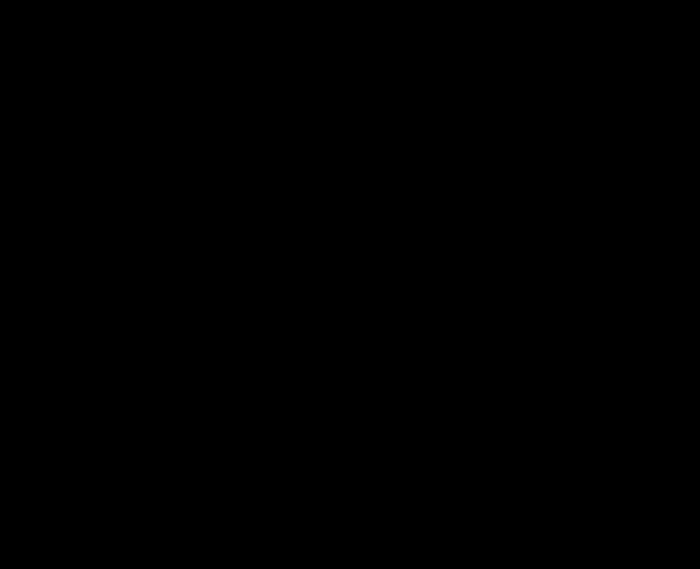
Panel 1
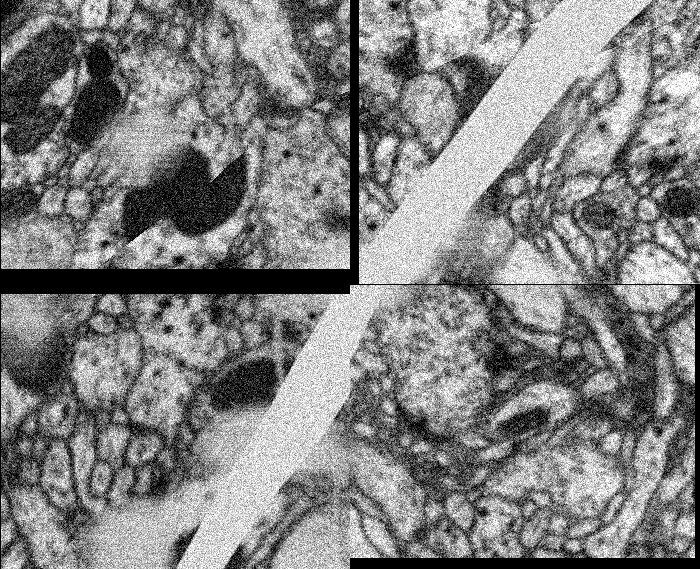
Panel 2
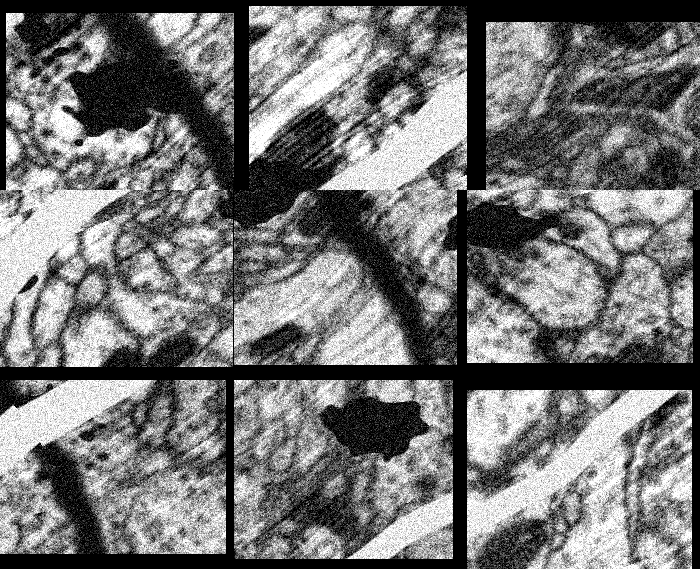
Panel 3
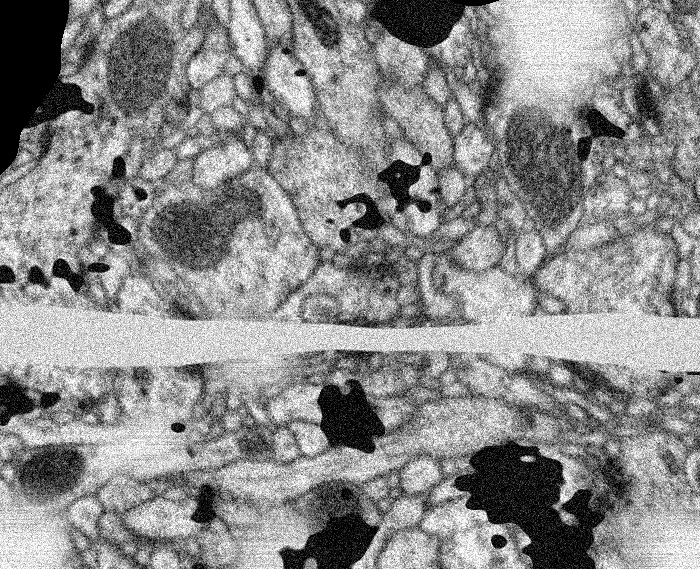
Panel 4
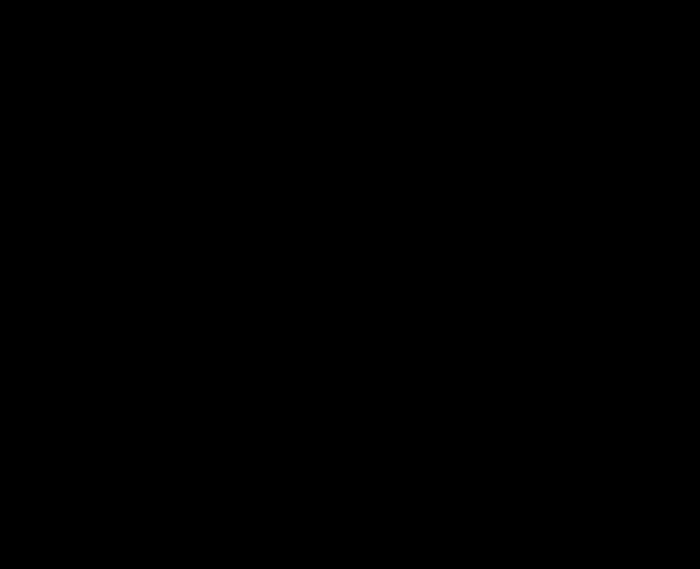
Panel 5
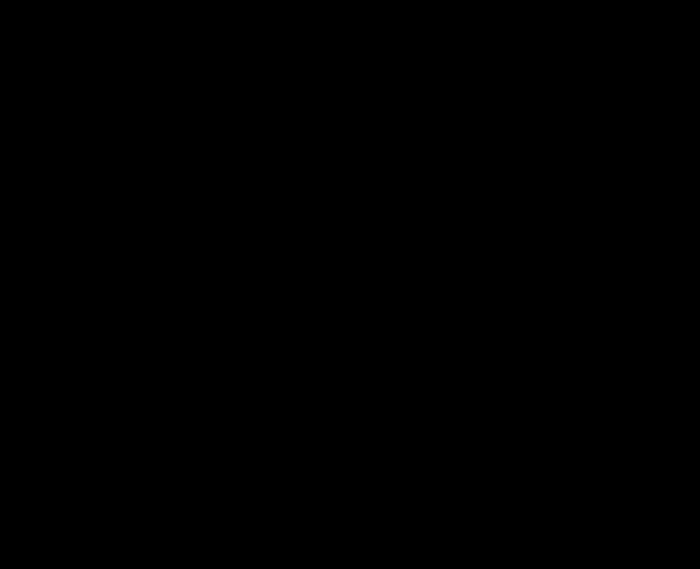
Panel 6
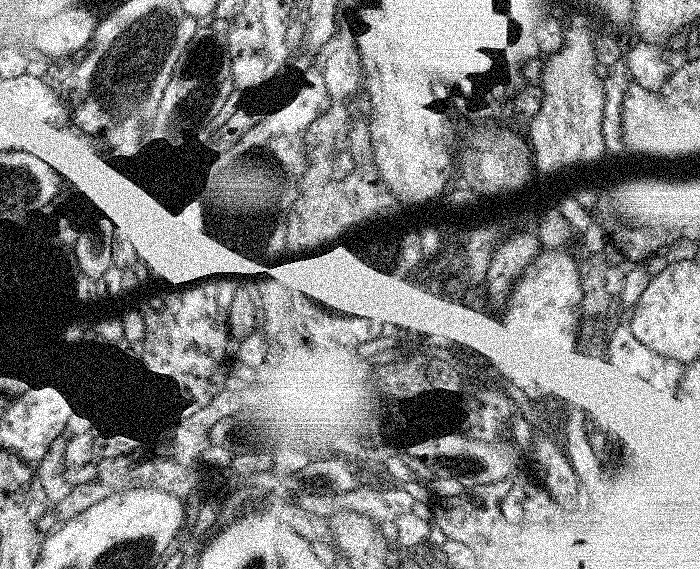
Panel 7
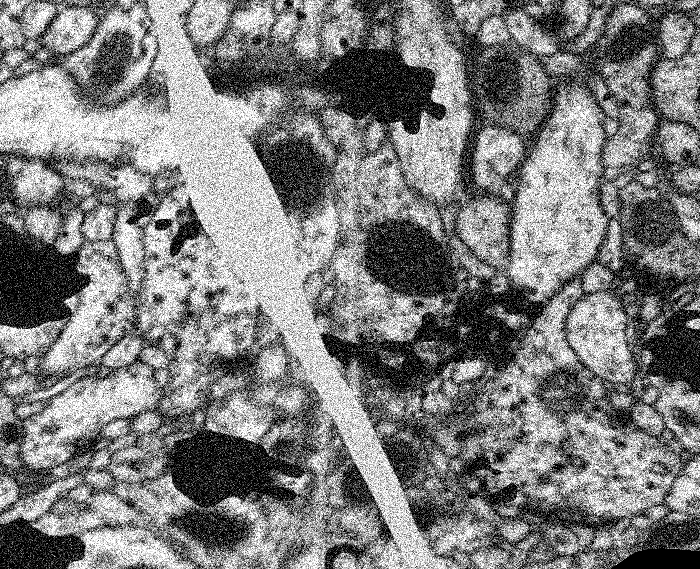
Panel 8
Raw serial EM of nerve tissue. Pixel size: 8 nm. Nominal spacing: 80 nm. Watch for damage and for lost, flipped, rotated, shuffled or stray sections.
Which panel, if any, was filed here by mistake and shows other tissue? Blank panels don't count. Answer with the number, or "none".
4

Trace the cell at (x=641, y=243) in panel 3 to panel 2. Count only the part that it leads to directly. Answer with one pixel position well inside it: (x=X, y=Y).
(x=571, y=193)

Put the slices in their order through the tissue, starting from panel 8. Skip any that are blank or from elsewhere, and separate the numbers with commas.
8, 7, 2, 3

